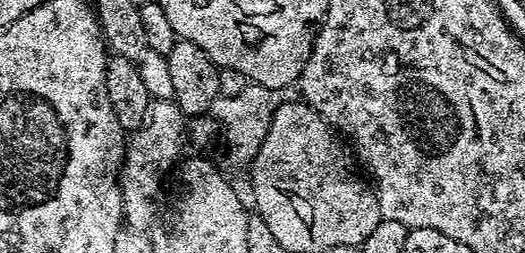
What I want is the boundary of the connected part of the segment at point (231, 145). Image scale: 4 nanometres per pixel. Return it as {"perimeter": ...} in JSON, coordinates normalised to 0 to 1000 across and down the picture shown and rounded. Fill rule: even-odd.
{"perimeter":[[[469,332],[463,360],[446,383],[421,383],[410,419],[410,462],[425,498],[425,542],[429,526],[429,652],[425,668],[438,704],[450,708],[459,680],[480,656],[486,613],[493,613],[493,581],[501,581],[501,549],[509,549],[509,518],[516,502],[516,478],[524,470],[524,447],[545,399],[568,395],[570,368],[564,348],[545,344],[541,352],[518,352],[499,336]]]}

